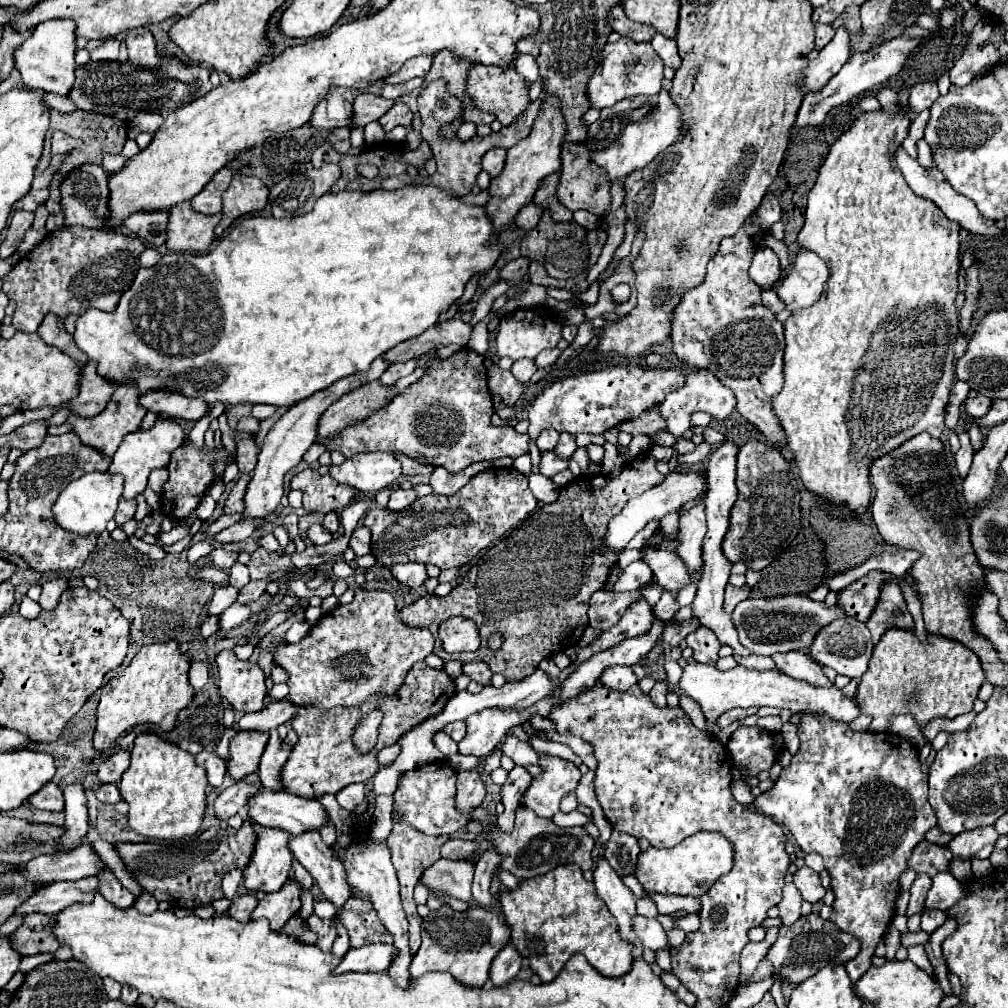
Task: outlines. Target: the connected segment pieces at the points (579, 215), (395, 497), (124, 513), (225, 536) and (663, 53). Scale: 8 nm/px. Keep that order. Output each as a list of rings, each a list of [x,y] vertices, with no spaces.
[[[584,209],[575,211],[573,213],[573,219],[586,230],[593,230],[599,226],[598,217]]]
[[[398,489],[390,495],[390,501],[388,501],[388,509],[390,511],[402,511],[402,509],[408,509],[412,507],[412,503],[416,501],[416,491],[414,489]]]
[[[120,499],[120,505],[118,505],[118,511],[114,515],[118,527],[122,527],[126,521],[130,521],[136,513],[136,499]]]
[[[246,519],[242,523],[236,523],[228,529],[224,529],[222,533],[216,535],[216,541],[218,543],[240,543],[240,541],[246,541],[248,537],[254,537],[254,531],[256,531],[256,519]]]
[[[656,33],[656,37],[652,39],[652,47],[654,47],[654,51],[662,57],[664,65],[668,65],[668,67],[672,67],[672,69],[678,69],[678,67],[680,67],[680,55],[678,55],[676,41],[666,39],[664,35]]]

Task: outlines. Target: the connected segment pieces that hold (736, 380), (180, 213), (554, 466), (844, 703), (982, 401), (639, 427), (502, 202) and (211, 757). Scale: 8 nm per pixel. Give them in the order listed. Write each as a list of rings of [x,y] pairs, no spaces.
[[[746,225],[730,239],[724,239],[720,243],[718,253],[710,259],[706,279],[700,287],[688,291],[684,295],[680,307],[674,311],[672,321],[672,347],[674,353],[680,357],[682,363],[686,363],[690,369],[708,369],[712,371],[738,399],[738,413],[750,421],[774,447],[786,445],[784,429],[778,421],[778,417],[772,411],[772,397],[782,391],[784,385],[784,327],[776,321],[776,317],[764,309],[760,299],[760,287],[750,281],[748,267],[752,263],[756,241],[746,235]]]
[[[190,201],[178,203],[170,209],[166,247],[170,251],[206,253],[214,241],[214,227],[220,223],[220,219],[220,213],[204,215],[194,211]]]
[[[544,451],[542,461],[540,461],[540,473],[546,477],[556,475],[558,471],[564,471],[568,467],[568,459],[558,457],[554,451]]]
[[[688,663],[684,667],[684,675],[680,679],[680,691],[694,701],[700,703],[708,731],[712,735],[720,733],[720,727],[716,725],[716,719],[734,707],[778,707],[778,709],[788,709],[792,713],[802,713],[802,715],[828,715],[834,721],[850,723],[860,715],[860,705],[856,697],[846,697],[838,687],[814,687],[802,679],[794,679],[778,669],[766,669],[766,671],[754,671],[746,669],[742,665],[728,669],[728,671],[718,671],[714,665],[700,665],[700,663]]]
[[[978,395],[976,399],[966,399],[966,413],[974,419],[978,417],[984,417],[988,411],[990,411],[990,405],[992,405],[992,399],[984,397],[984,395]]]
[[[652,407],[652,411],[644,411],[644,415],[638,415],[632,421],[620,423],[618,431],[626,431],[628,435],[656,435],[660,431],[666,431],[666,421],[660,419],[660,409]]]
[[[548,93],[548,95],[544,95],[536,123],[532,125],[532,133],[508,151],[504,171],[490,183],[492,201],[488,203],[488,215],[494,219],[496,233],[500,233],[502,227],[516,217],[516,213],[520,211],[520,207],[524,207],[524,203],[532,201],[542,179],[560,169],[560,165],[562,165],[560,151],[564,145],[564,133],[566,133],[566,121],[564,121],[564,113],[562,113],[562,103],[556,95]]]
[[[202,751],[196,755],[196,763],[202,765],[208,773],[208,783],[212,787],[220,787],[222,781],[224,781],[224,775],[226,775],[226,761],[216,757],[214,753],[208,753],[208,751]]]

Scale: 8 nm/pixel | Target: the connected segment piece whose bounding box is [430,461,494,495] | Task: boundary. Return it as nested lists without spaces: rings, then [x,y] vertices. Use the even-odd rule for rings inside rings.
[[[482,461],[482,463],[474,463],[470,467],[466,467],[460,473],[450,473],[444,467],[436,467],[434,473],[430,475],[430,485],[434,487],[434,493],[438,495],[454,495],[458,493],[474,475],[478,475],[480,471],[492,469],[494,463],[492,461]]]

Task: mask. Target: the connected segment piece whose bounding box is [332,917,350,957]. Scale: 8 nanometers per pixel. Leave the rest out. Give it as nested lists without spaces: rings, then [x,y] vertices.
[[[334,917],[334,921],[336,921],[338,935],[336,935],[336,941],[334,941],[332,953],[336,953],[338,957],[344,957],[344,955],[348,953],[348,949],[350,949],[350,945],[348,945],[348,933],[344,931],[344,925],[340,923],[340,919],[338,919],[338,917]]]

